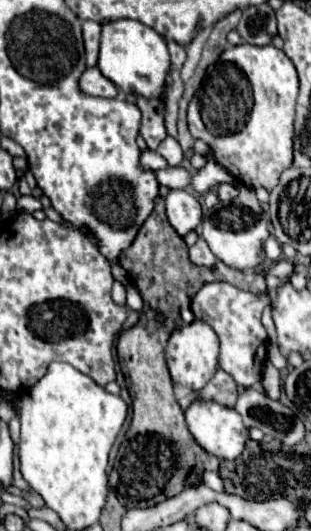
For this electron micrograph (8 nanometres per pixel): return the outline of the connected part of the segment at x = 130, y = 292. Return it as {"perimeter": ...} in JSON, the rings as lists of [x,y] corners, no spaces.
{"perimeter":[[[130,285],[130,287],[126,289],[126,303],[128,303],[128,307],[130,307],[132,311],[140,311],[140,309],[142,309],[142,297],[140,297],[140,293],[136,291],[134,285]]]}

